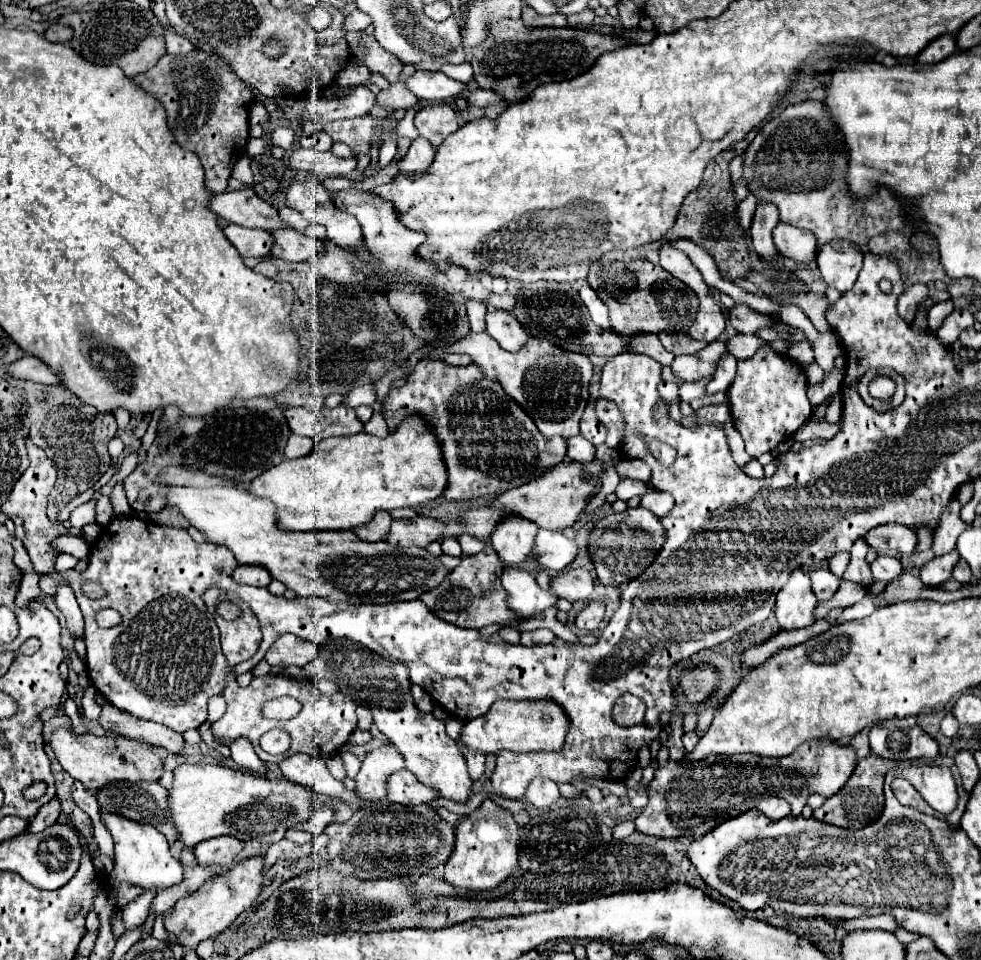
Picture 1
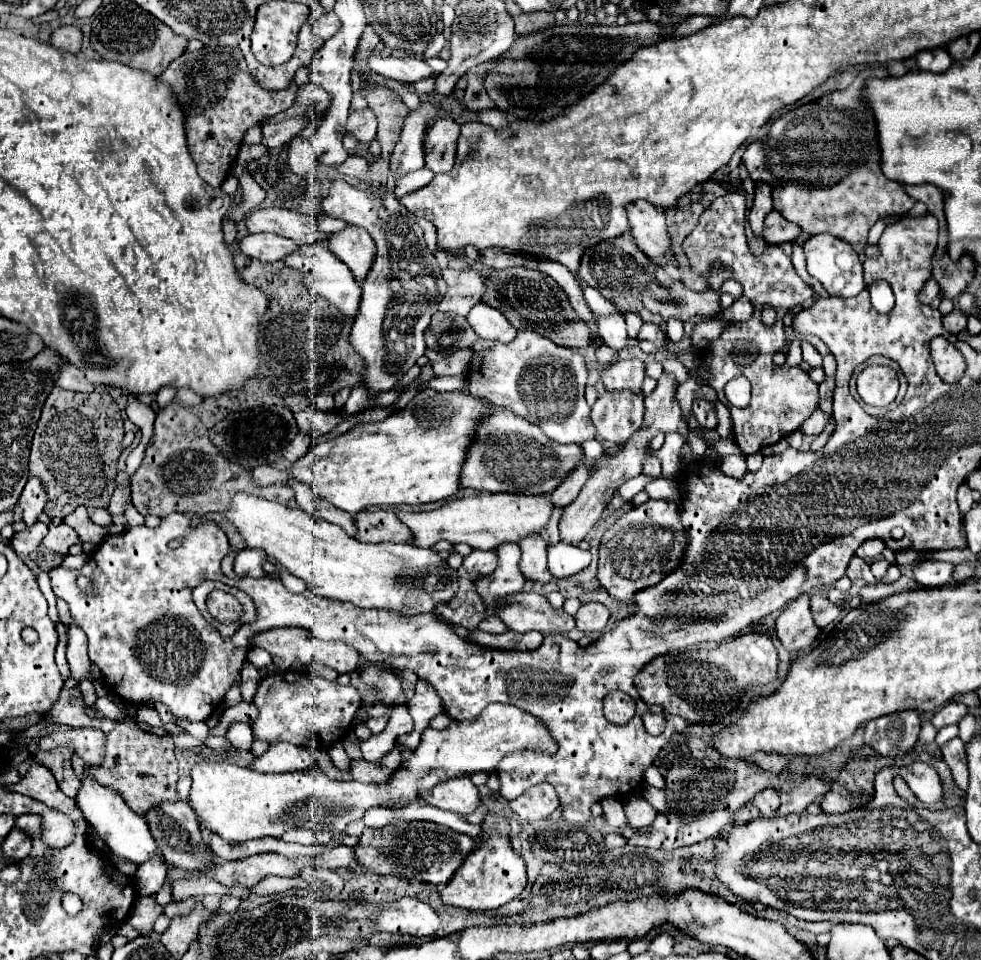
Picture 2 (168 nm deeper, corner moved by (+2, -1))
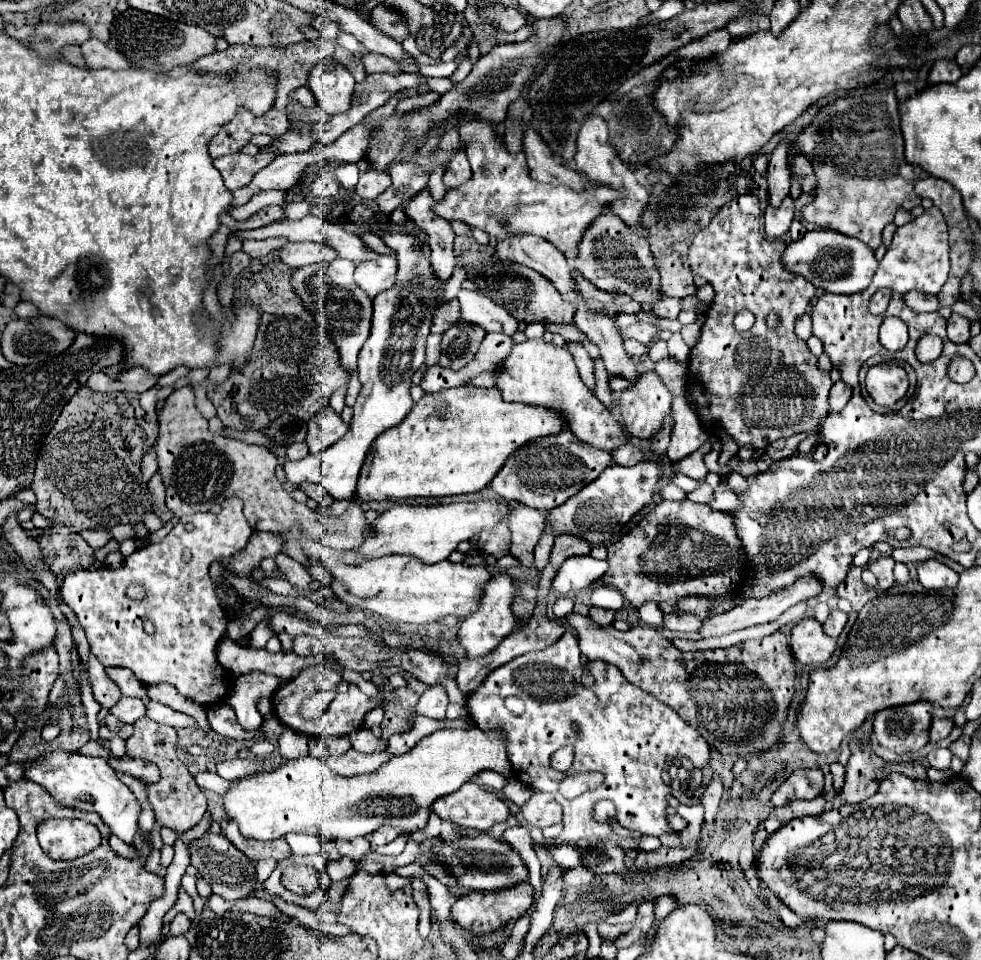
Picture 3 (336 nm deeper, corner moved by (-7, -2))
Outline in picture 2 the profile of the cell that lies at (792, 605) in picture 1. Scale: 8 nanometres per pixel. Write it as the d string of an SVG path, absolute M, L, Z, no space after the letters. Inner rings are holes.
M802 595L788 603L776 621L776 635L790 653L806 651L818 639L820 629L810 615L810 597Z

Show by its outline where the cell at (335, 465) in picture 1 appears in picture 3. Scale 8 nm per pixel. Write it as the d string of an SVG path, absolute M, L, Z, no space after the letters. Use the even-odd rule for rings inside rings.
M459 386L425 394L399 426L383 432L369 448L357 480L359 500L443 498L479 492L493 480L515 448L563 428L561 414L519 402L503 402L497 388Z

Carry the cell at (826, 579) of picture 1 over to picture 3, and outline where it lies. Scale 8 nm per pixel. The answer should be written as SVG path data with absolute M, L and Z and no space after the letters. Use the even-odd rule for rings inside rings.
M835 610L831 612L829 614L829 618L825 620L825 624L823 624L823 630L827 630L827 632L829 632L829 636L837 638L837 636L841 634L841 630L843 630L845 622L847 622L847 614L840 610Z

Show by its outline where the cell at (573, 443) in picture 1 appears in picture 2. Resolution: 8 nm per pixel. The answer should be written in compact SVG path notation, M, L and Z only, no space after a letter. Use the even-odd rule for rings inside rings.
M596 439L582 443L582 449L584 449L586 459L600 459L602 453L604 453L604 445L600 441L596 441Z

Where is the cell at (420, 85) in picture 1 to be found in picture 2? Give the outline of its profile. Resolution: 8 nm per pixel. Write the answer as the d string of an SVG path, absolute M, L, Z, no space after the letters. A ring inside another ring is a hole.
M370 51L368 53L368 65L370 65L372 71L376 71L376 73L388 77L388 79L408 83L408 85L416 83L418 79L432 77L432 69L416 57L394 59L394 57L382 57L380 53Z

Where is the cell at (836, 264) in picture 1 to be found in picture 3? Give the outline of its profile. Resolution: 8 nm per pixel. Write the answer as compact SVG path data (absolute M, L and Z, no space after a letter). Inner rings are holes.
M811 230L805 234L803 240L791 242L783 254L783 264L791 272L803 274L825 292L835 292L835 294L863 292L871 284L871 278L877 270L875 252L871 252L871 248L867 248L861 240L843 236L835 230Z

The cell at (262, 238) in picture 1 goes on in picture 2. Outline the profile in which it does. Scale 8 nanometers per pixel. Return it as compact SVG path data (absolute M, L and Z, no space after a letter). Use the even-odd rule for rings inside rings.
M258 233L258 235L246 235L240 241L240 249L248 257L256 257L266 263L282 261L286 255L294 253L300 247L300 243L294 243L294 239L278 237L274 233Z

